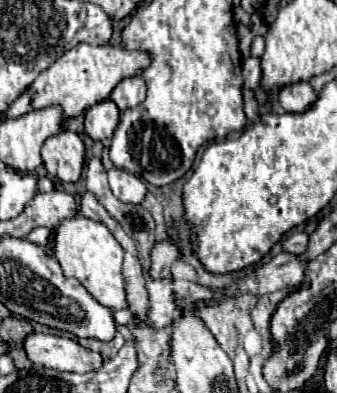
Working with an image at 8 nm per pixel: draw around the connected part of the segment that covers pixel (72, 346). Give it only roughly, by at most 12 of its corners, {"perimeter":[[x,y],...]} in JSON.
{"perimeter":[[28,333],[34,365],[88,373],[100,353],[60,335]]}

